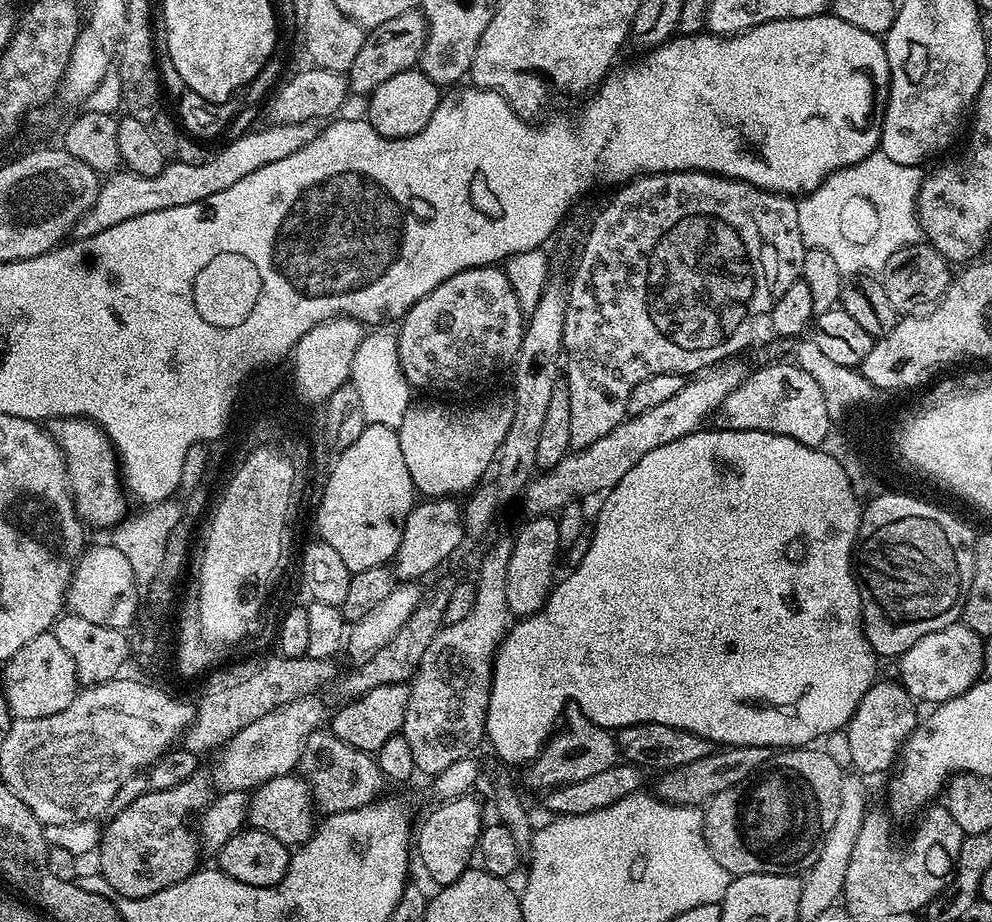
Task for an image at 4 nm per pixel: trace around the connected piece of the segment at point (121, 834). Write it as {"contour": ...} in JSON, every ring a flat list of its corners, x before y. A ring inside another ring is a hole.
{"contour":[[193,778,173,789,144,792,126,810,104,824,100,833,98,872,114,886,116,896,135,900,146,898,158,894,158,890,166,890,166,886,174,886,174,882,182,882,197,871,202,849,197,833,188,832,184,825,184,816,195,817,203,813,209,803,207,786,200,778]]}

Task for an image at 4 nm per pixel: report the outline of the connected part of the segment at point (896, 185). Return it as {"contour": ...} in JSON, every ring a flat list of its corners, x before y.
{"contour":[[877,150,853,168,828,176,798,203,798,226,805,245,826,250,845,278,883,273,890,254,921,239,920,217,916,215,916,196,922,183,920,171,919,167,890,162]]}

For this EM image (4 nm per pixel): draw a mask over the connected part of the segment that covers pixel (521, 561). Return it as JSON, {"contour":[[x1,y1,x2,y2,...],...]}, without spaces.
{"contour":[[536,514,520,528,520,533,512,540,512,553,506,570,506,602,513,617,532,616,542,610,548,601,548,593,554,587,552,575,556,572,556,554,560,552,558,526,548,514]]}

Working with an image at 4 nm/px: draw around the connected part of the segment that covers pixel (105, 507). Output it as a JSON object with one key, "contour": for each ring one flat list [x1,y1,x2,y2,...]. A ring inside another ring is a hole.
{"contour":[[62,416,51,421,46,431,52,435,64,455,64,469,68,471,68,491,72,494,76,515,89,529,115,528,129,511,129,497,122,483,122,469,112,439,95,420,85,420,83,416]]}

